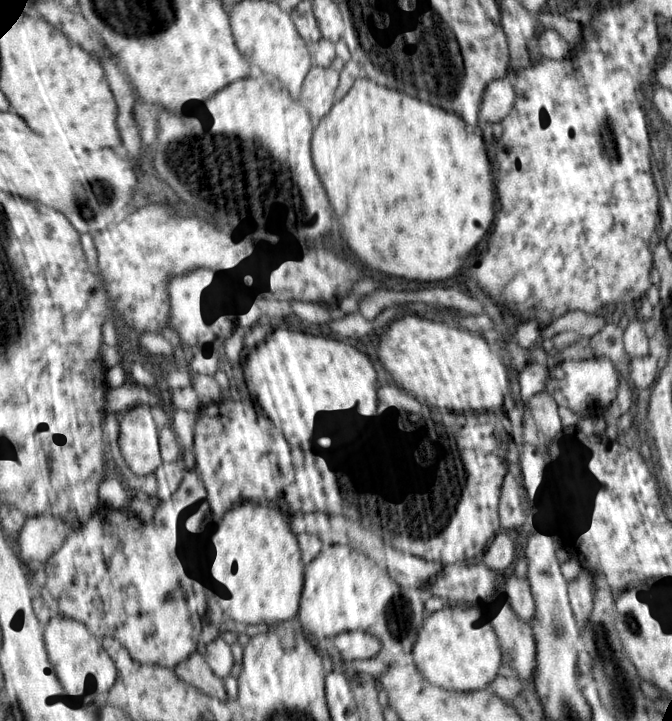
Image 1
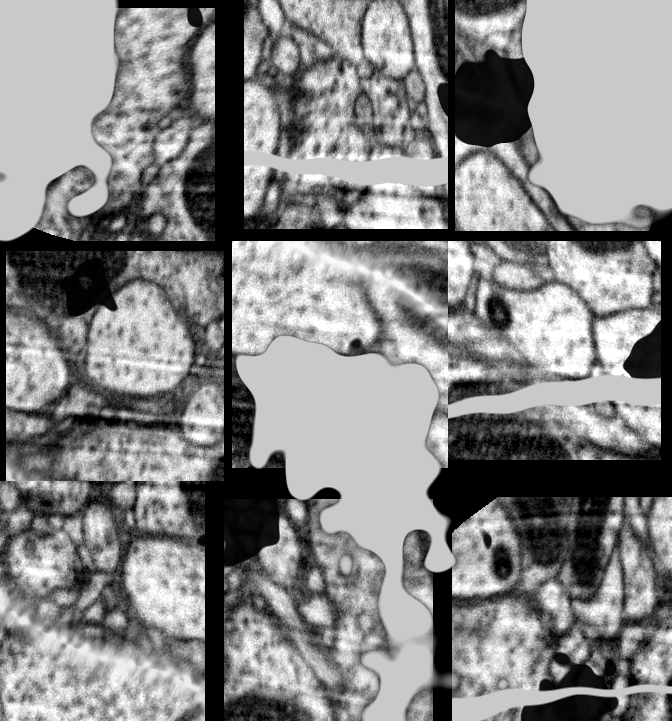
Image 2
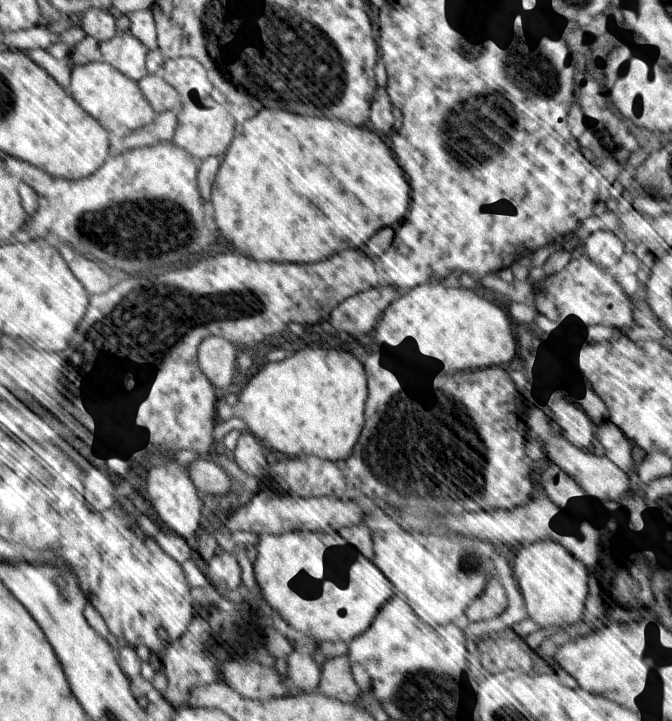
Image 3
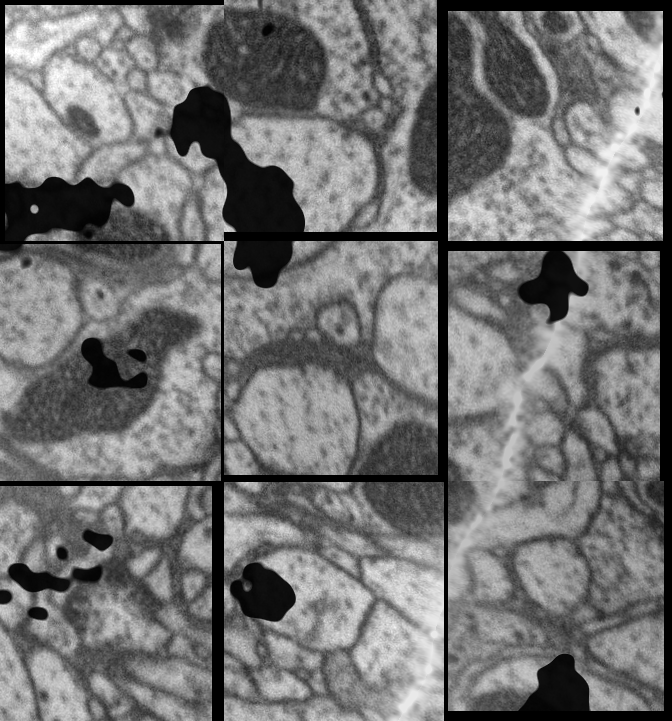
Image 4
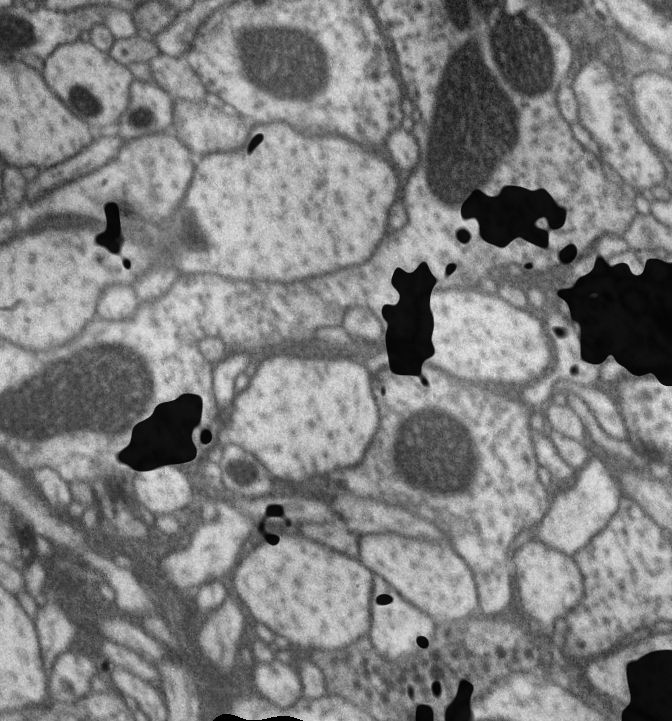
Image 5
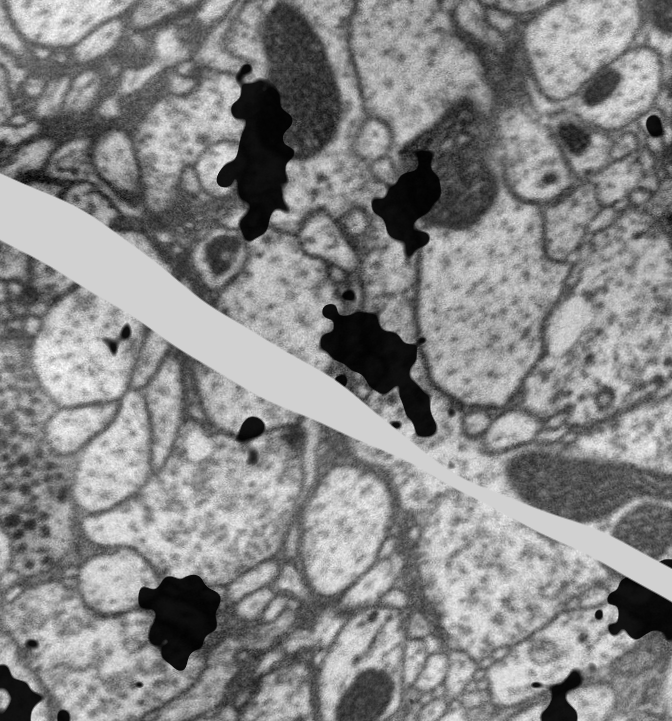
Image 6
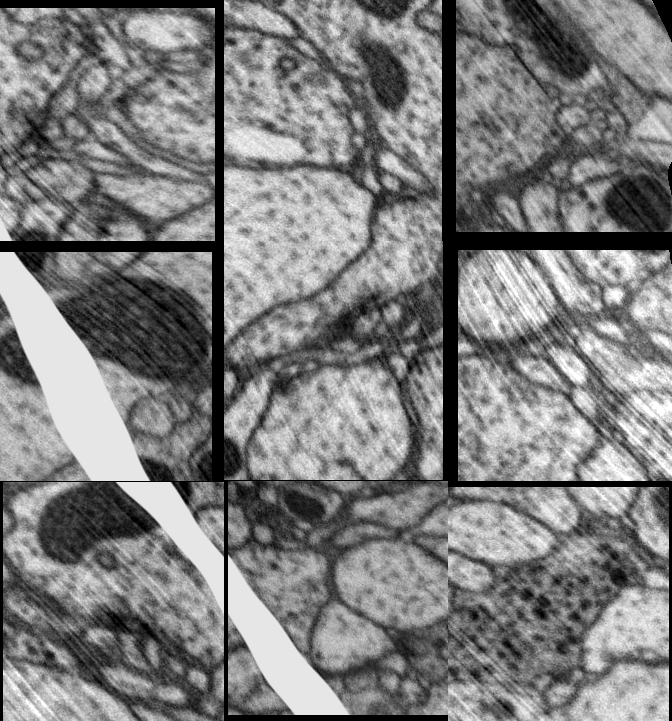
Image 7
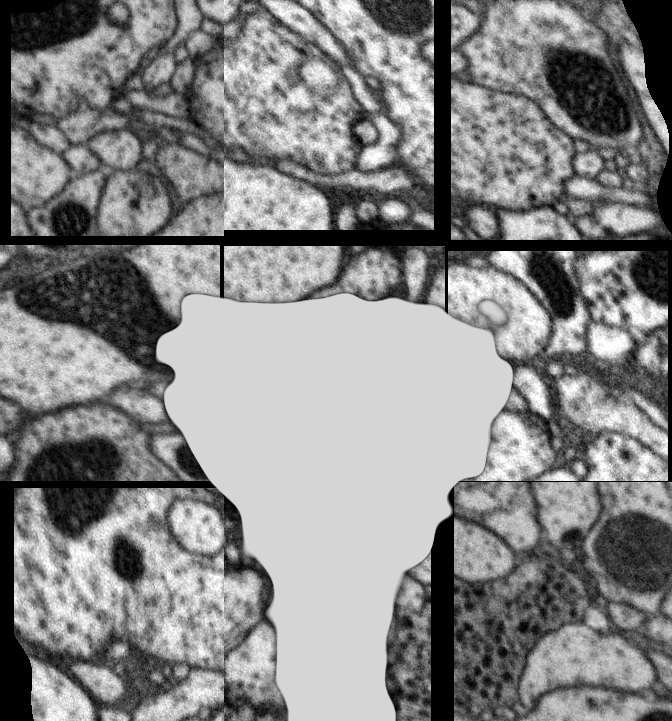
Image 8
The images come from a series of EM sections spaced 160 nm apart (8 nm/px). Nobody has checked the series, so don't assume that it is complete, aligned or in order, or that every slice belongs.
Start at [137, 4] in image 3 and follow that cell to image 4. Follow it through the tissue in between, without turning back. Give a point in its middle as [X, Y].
[29, 45]

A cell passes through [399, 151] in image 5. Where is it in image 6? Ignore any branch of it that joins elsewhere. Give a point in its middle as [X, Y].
[515, 428]

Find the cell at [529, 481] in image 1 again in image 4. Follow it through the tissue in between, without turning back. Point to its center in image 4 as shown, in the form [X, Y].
[562, 509]

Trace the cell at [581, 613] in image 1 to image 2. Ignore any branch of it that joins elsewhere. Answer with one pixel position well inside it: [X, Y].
[556, 603]

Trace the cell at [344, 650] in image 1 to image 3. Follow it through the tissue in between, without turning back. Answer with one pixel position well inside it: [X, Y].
[494, 602]

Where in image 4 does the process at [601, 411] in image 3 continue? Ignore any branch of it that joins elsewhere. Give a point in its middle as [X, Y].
[564, 348]

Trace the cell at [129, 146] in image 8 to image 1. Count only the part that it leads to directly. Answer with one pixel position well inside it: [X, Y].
[332, 25]

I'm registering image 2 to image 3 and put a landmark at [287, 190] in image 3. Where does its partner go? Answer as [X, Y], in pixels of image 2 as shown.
[301, 297]

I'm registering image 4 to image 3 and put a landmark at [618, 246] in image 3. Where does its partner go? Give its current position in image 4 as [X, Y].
[630, 234]

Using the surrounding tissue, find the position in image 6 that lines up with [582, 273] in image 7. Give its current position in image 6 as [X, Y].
[334, 632]

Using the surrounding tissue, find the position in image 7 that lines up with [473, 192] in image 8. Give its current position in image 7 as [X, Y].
[470, 160]

